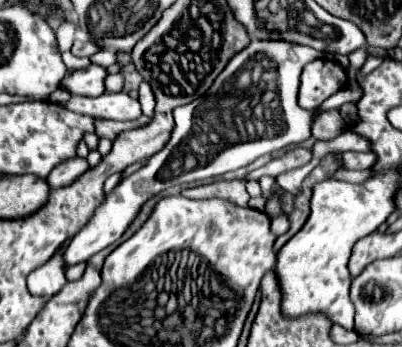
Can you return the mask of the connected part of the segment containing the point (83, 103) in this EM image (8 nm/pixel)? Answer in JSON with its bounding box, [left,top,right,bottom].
[66,92,142,120]

